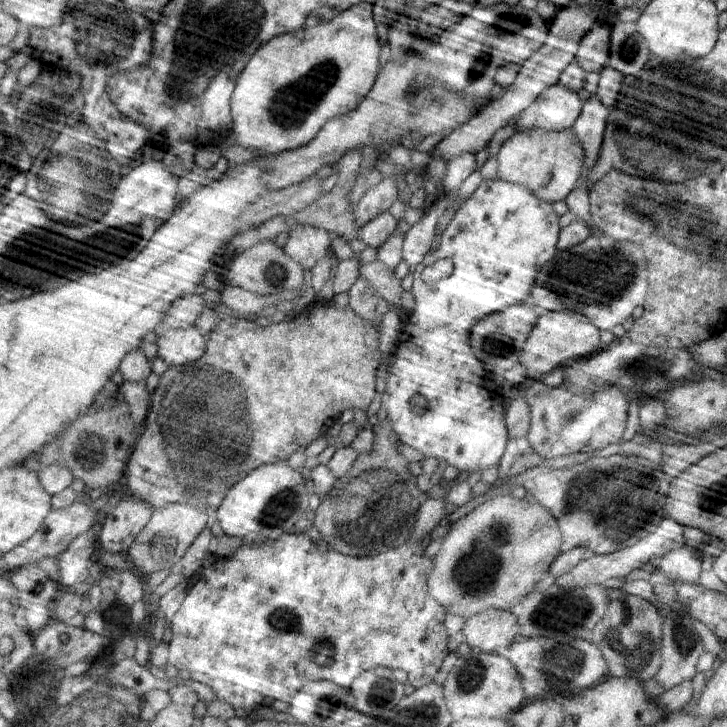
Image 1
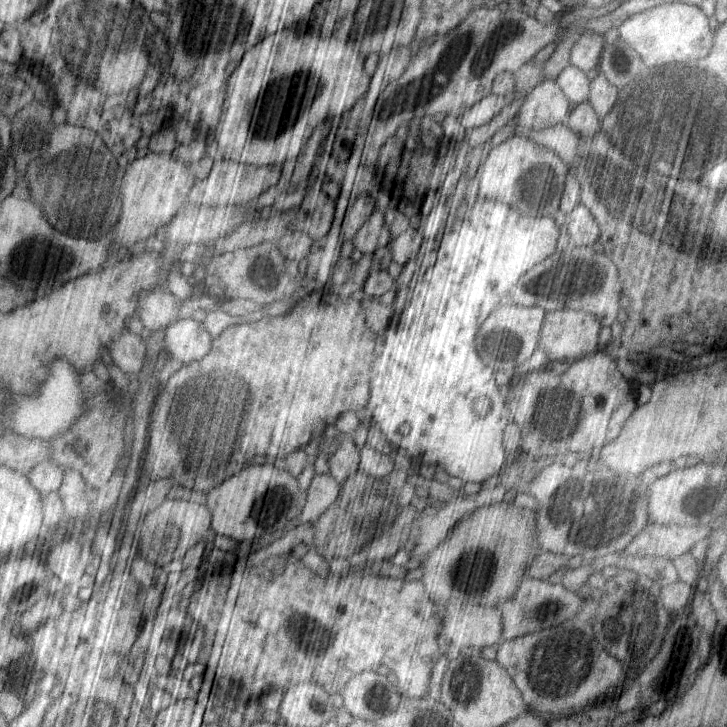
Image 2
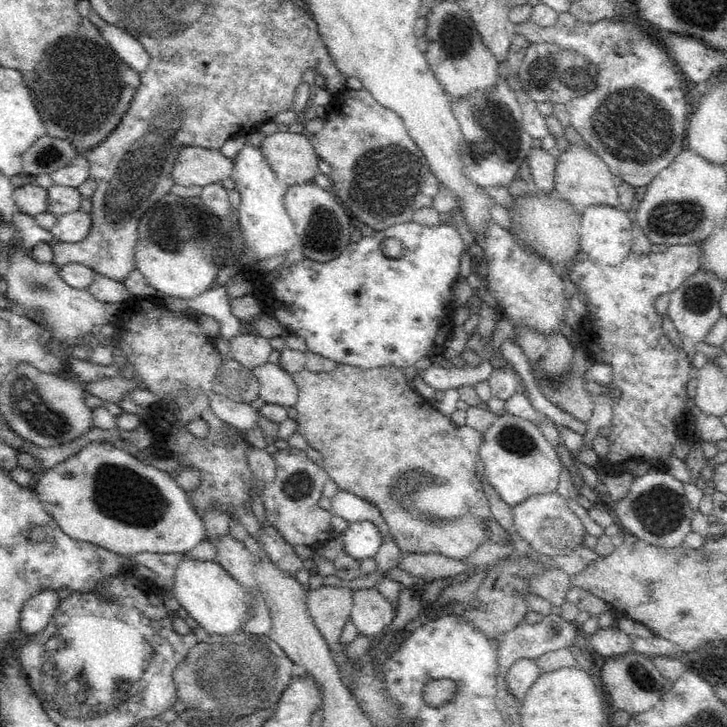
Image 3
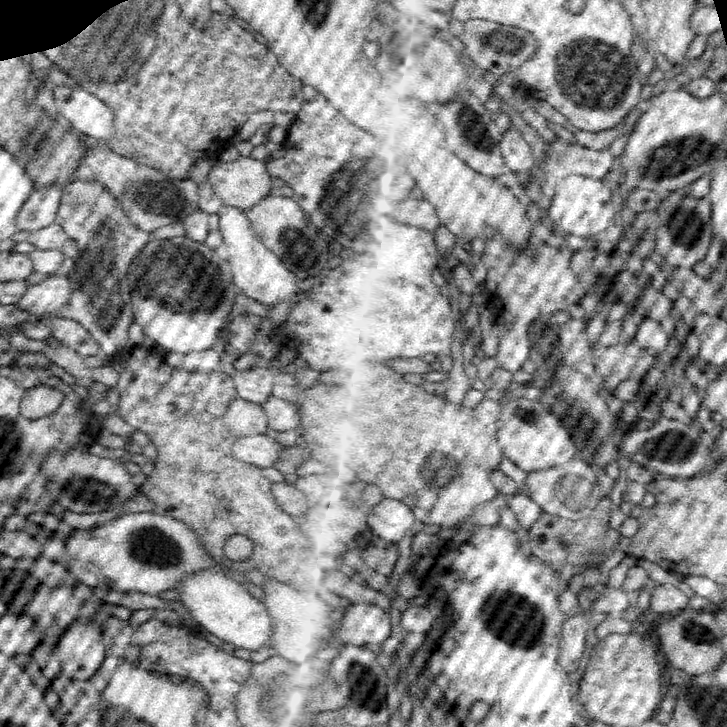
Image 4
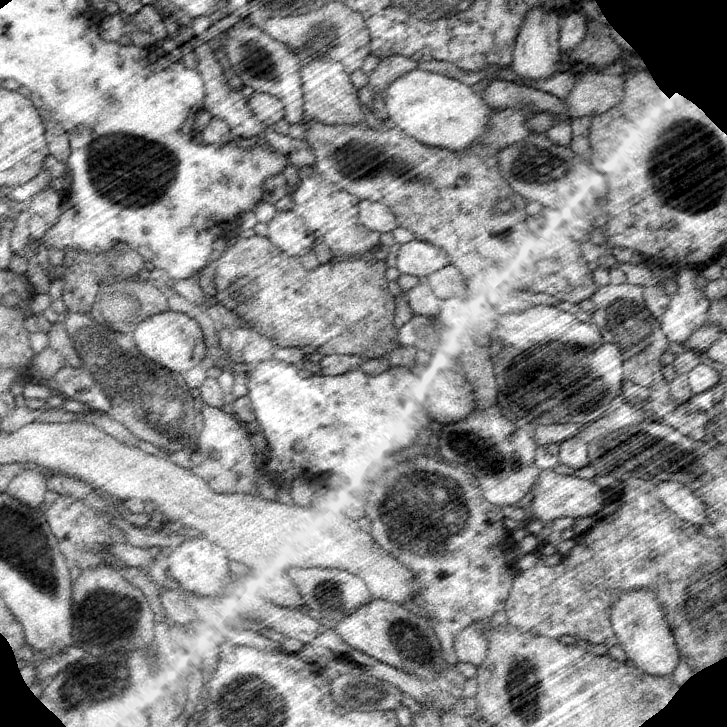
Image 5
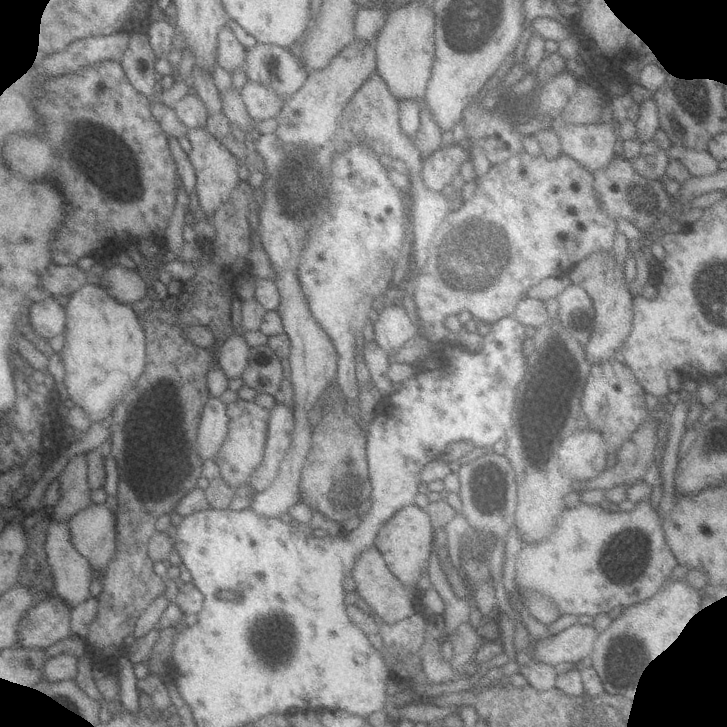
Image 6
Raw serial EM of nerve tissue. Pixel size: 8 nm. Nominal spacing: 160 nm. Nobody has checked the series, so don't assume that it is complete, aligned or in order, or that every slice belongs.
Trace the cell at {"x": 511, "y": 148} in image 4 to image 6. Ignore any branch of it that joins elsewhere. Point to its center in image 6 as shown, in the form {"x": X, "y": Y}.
{"x": 612, "y": 400}

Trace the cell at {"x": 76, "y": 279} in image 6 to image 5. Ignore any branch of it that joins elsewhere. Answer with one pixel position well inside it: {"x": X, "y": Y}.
{"x": 595, "y": 95}

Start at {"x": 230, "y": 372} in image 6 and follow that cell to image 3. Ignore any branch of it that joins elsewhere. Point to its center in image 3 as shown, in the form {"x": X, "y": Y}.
{"x": 242, "y": 414}

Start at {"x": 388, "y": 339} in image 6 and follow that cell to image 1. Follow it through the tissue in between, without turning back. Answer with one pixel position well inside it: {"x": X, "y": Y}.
{"x": 603, "y": 280}

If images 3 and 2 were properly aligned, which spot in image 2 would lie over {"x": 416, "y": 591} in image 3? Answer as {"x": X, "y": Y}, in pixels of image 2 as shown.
{"x": 131, "y": 383}

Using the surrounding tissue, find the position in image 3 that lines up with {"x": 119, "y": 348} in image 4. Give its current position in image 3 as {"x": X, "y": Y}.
{"x": 127, "y": 300}

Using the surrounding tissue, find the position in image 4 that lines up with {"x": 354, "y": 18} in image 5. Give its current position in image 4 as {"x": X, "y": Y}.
{"x": 251, "y": 704}

